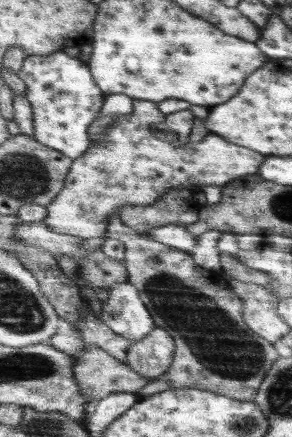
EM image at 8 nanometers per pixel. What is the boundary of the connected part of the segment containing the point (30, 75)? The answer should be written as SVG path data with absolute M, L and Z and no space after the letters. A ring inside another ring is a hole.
M55 51L46 56L26 55L17 76L25 83L25 96L33 115L33 138L47 148L75 160L89 148L87 128L99 116L106 94L97 86L91 69L73 52Z

